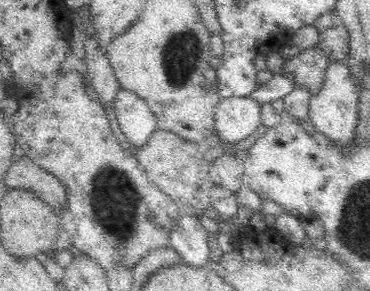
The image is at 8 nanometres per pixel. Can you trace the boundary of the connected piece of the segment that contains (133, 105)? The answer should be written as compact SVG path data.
M120 89L114 99L114 111L120 129L131 145L142 147L156 131L157 118L138 93Z

